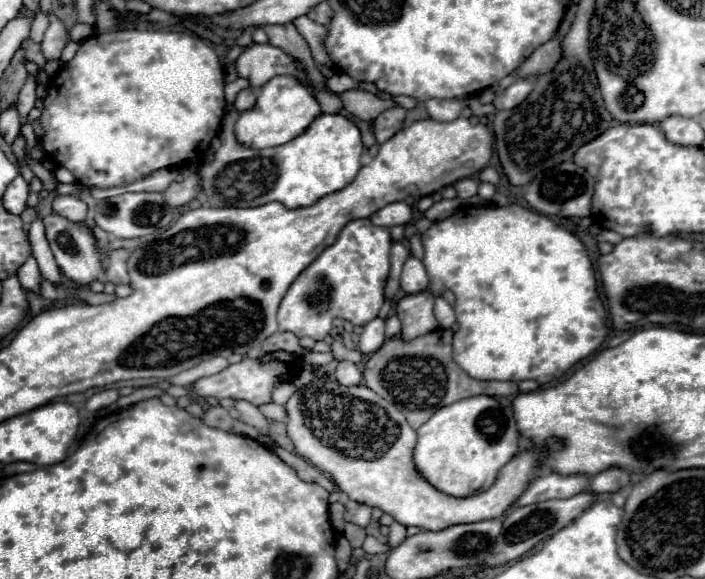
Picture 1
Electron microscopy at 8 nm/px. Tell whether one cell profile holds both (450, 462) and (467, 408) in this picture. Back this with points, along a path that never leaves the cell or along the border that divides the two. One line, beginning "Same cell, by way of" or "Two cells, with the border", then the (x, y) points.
Same cell, by way of (459, 421)

